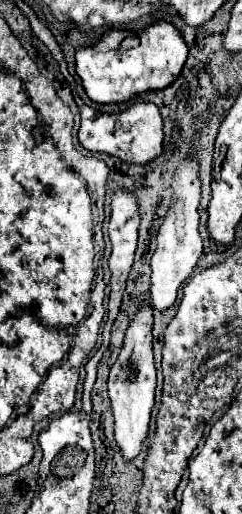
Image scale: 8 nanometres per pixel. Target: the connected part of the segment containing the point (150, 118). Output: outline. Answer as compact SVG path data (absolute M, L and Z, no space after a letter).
M74 84L70 86L72 86L74 100L80 108L81 122L78 140L86 150L106 152L110 156L118 156L120 160L132 162L132 164L146 164L160 154L164 134L162 134L162 116L156 104L136 102L118 114L96 114L95 110L86 105L77 95Z

